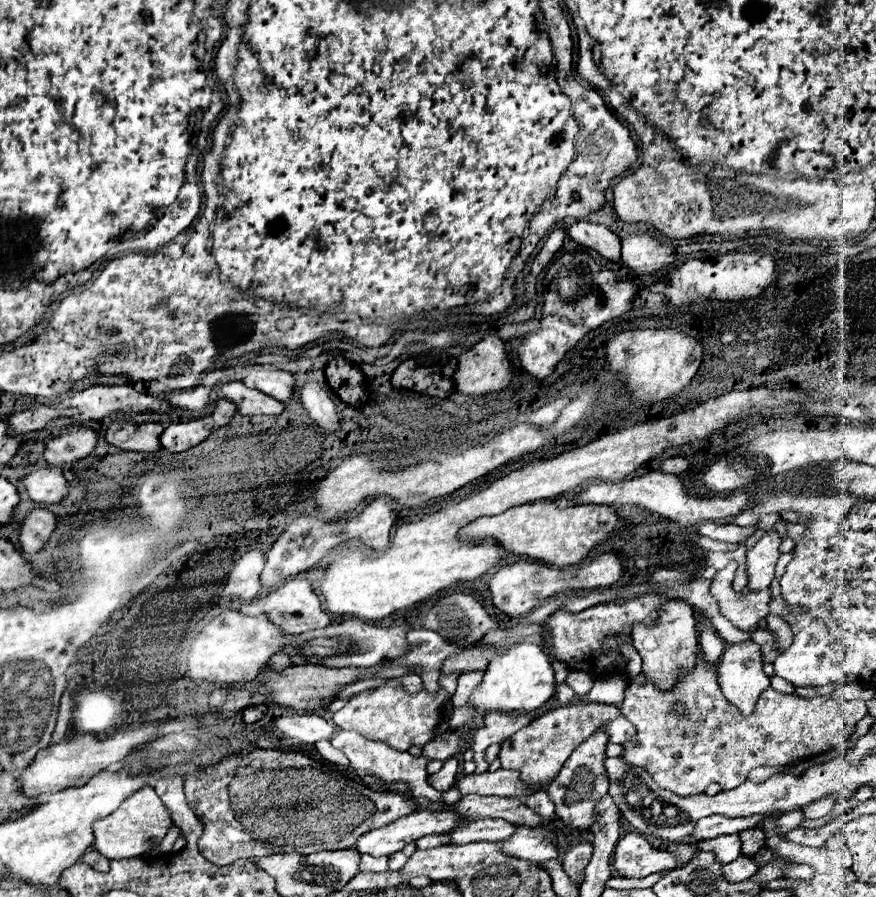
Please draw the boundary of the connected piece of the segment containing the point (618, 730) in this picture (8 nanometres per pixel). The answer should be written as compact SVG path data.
M618 717L618 719L606 721L604 727L610 733L610 743L624 745L624 743L628 743L628 739L634 737L634 727L626 717Z

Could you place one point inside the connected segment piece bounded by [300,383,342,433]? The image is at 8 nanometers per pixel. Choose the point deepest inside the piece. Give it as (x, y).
(320, 407)

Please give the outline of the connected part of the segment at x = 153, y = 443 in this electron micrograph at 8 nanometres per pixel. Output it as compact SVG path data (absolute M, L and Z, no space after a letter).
M112 423L106 431L106 441L122 451L140 451L140 453L158 453L160 435L164 431L162 423Z

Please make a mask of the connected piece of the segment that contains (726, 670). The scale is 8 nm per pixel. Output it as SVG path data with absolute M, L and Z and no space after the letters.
M754 641L728 645L726 651L720 657L720 663L718 663L718 685L720 685L722 693L724 693L724 697L730 703L734 703L740 709L742 715L750 715L754 711L756 701L758 701L760 693L764 691L764 687L770 685L770 679L762 671L760 645L756 645Z

